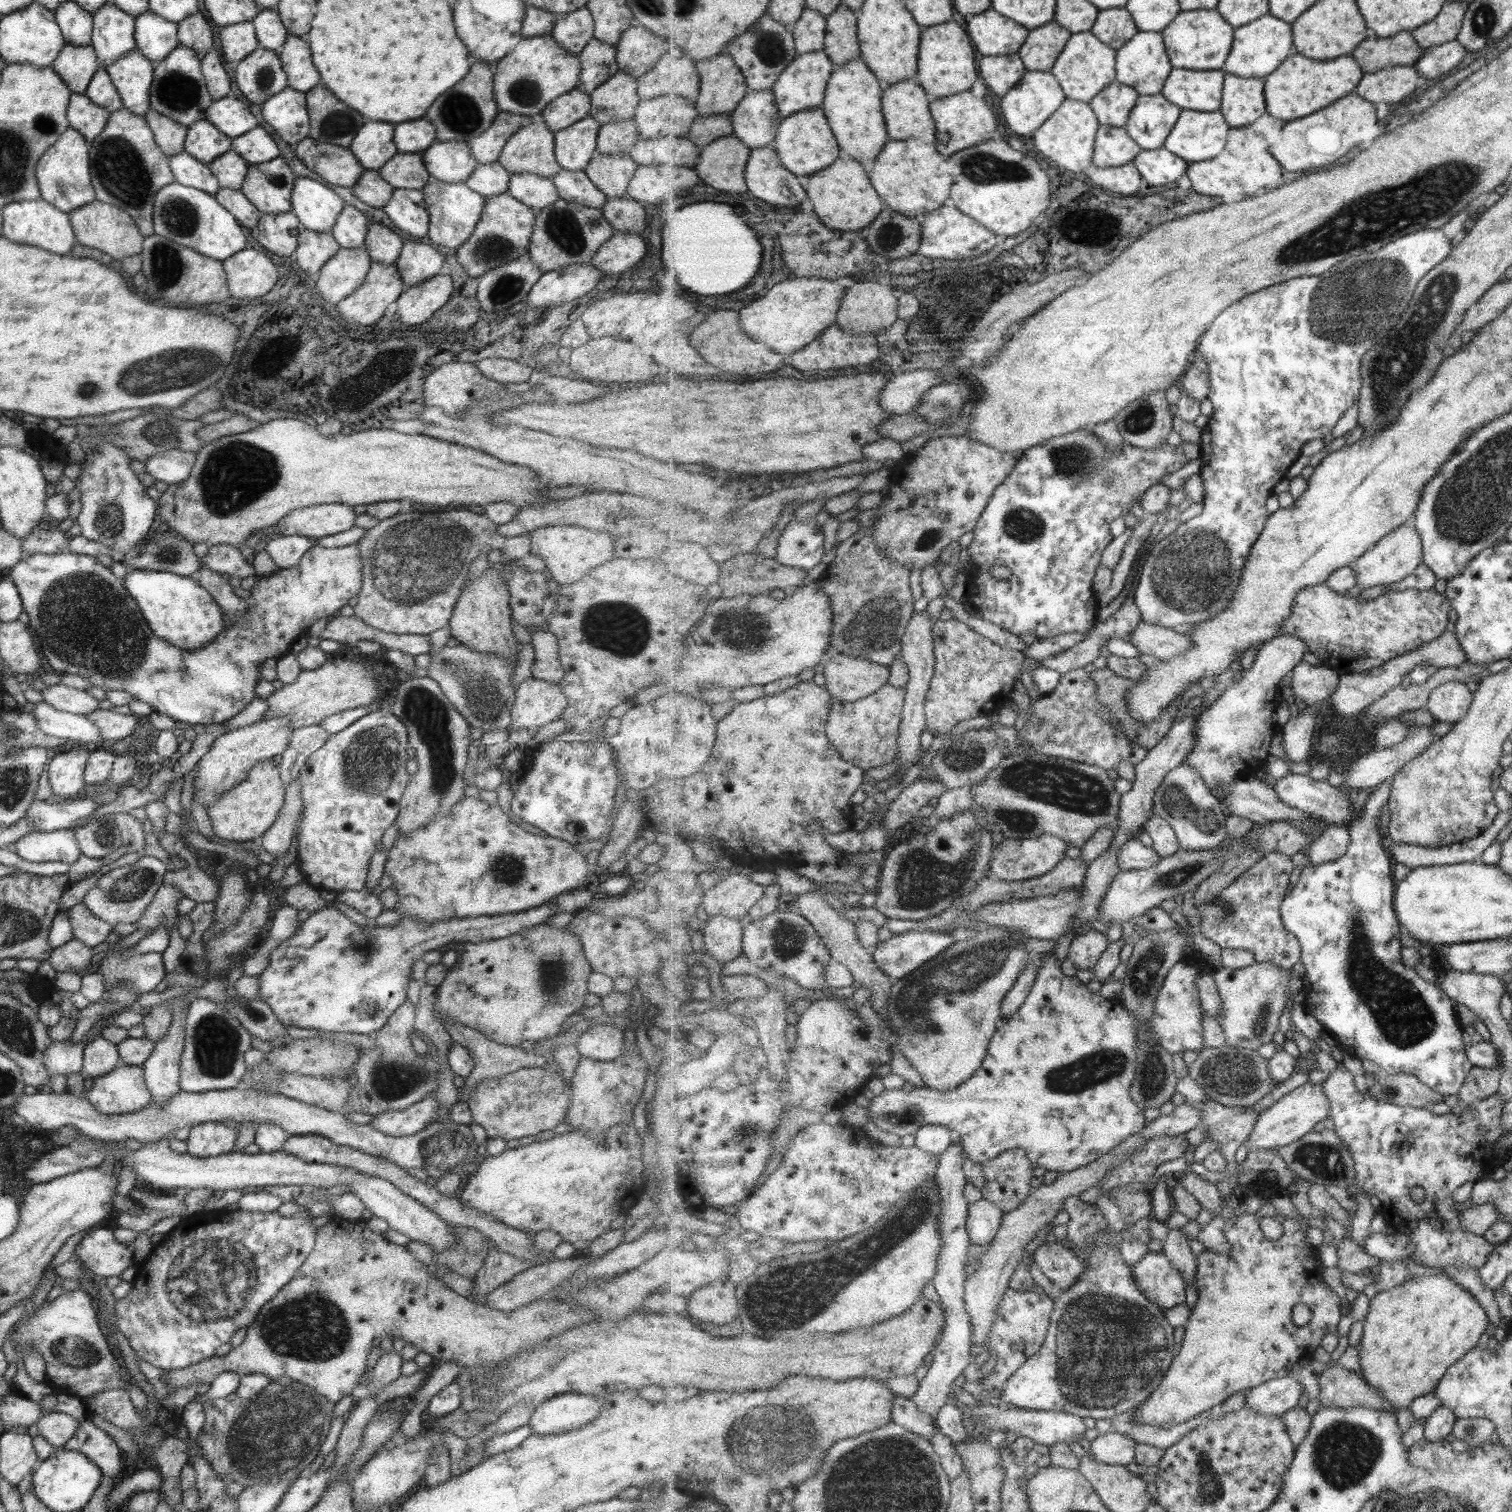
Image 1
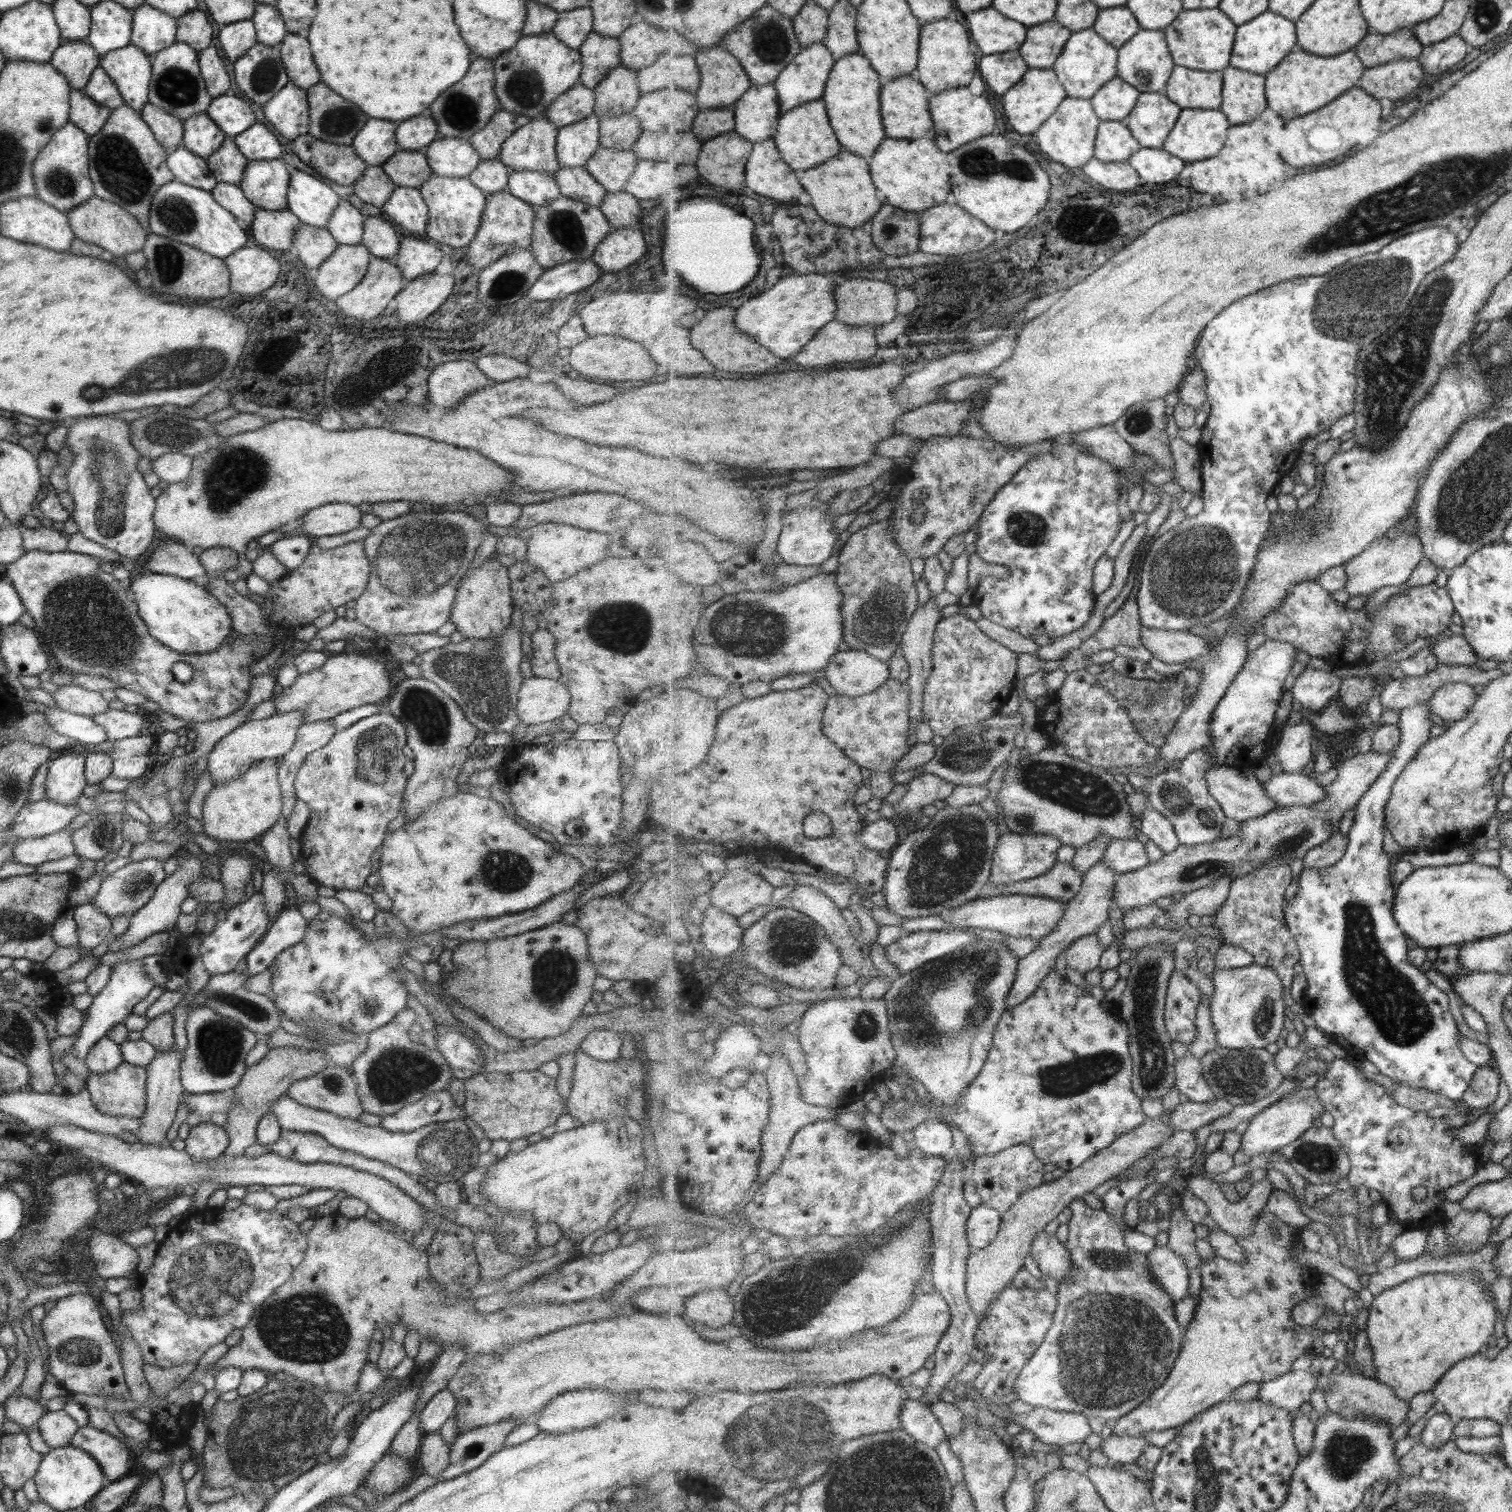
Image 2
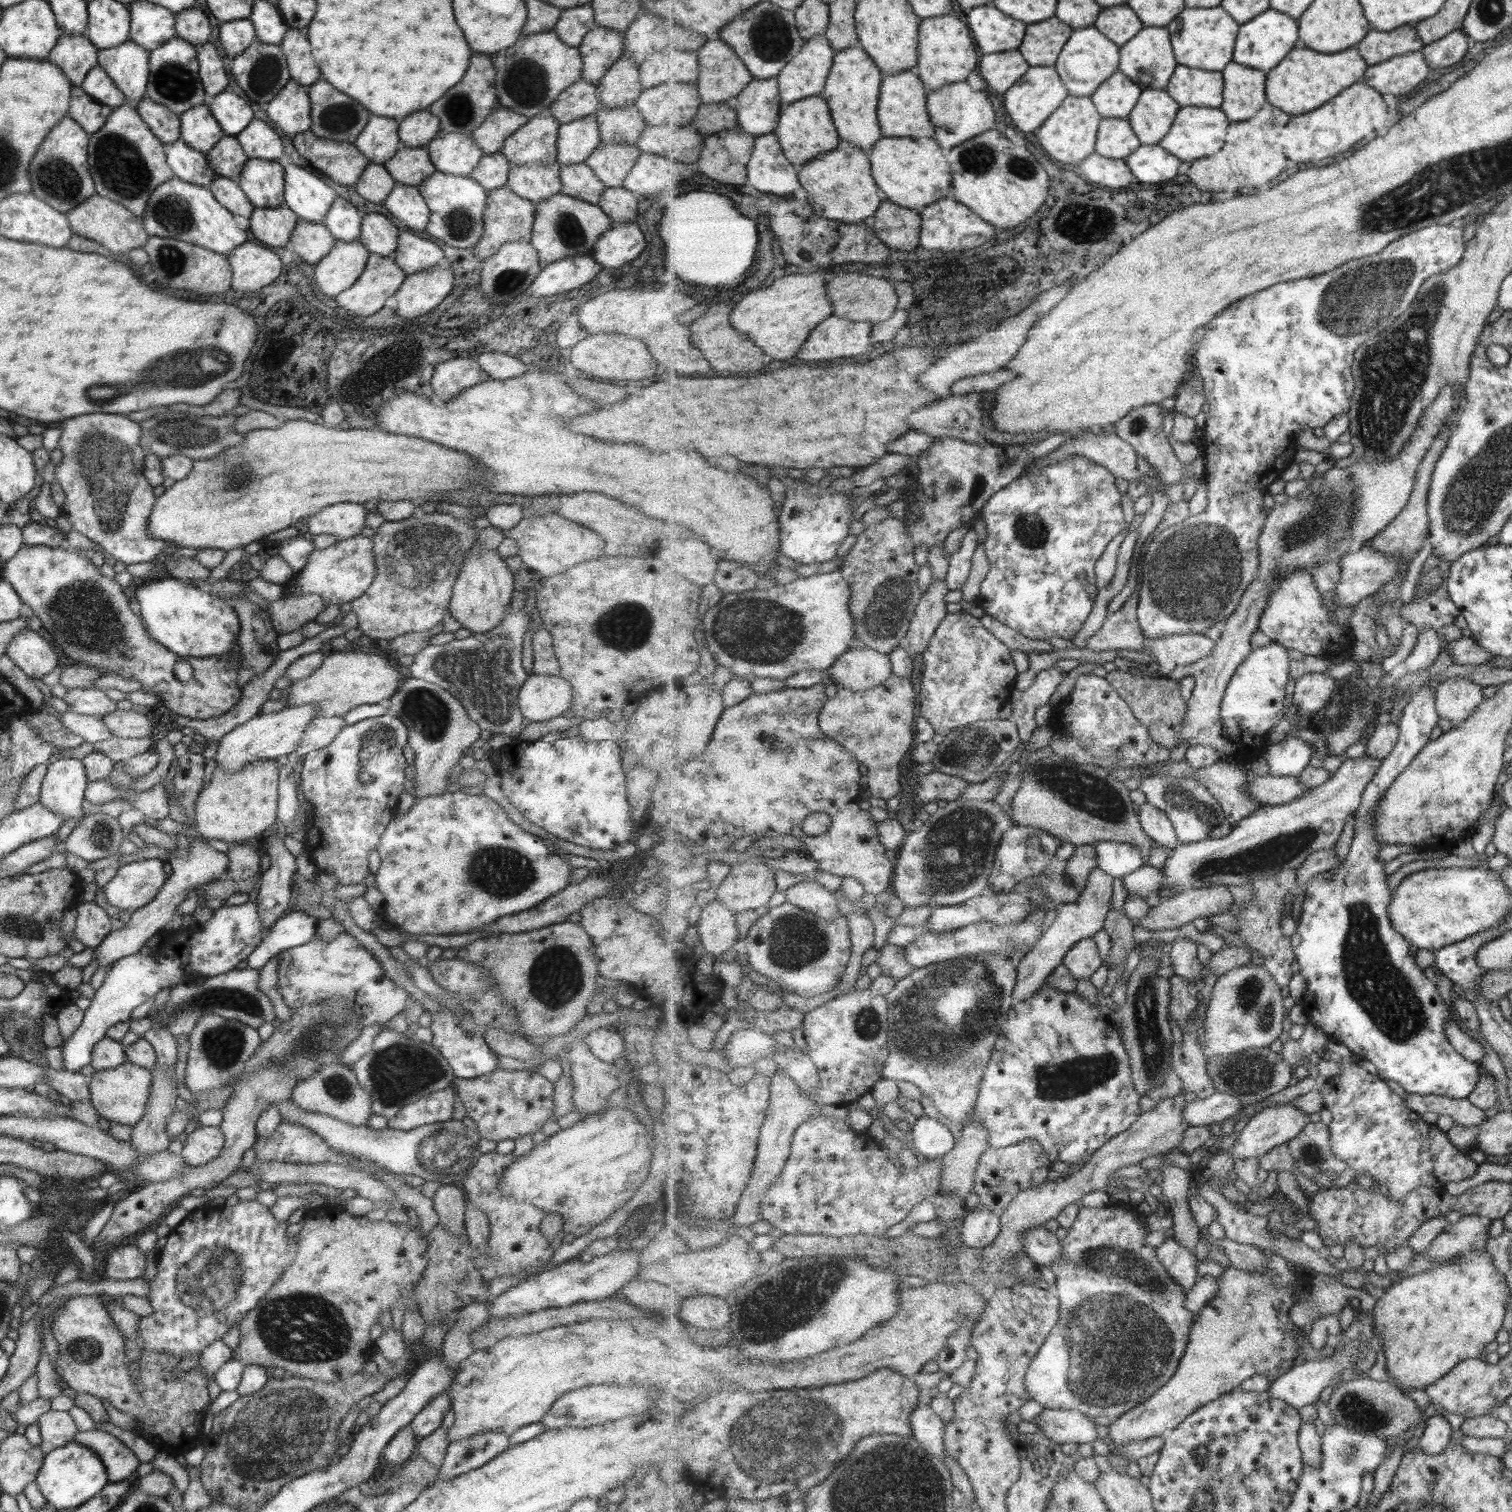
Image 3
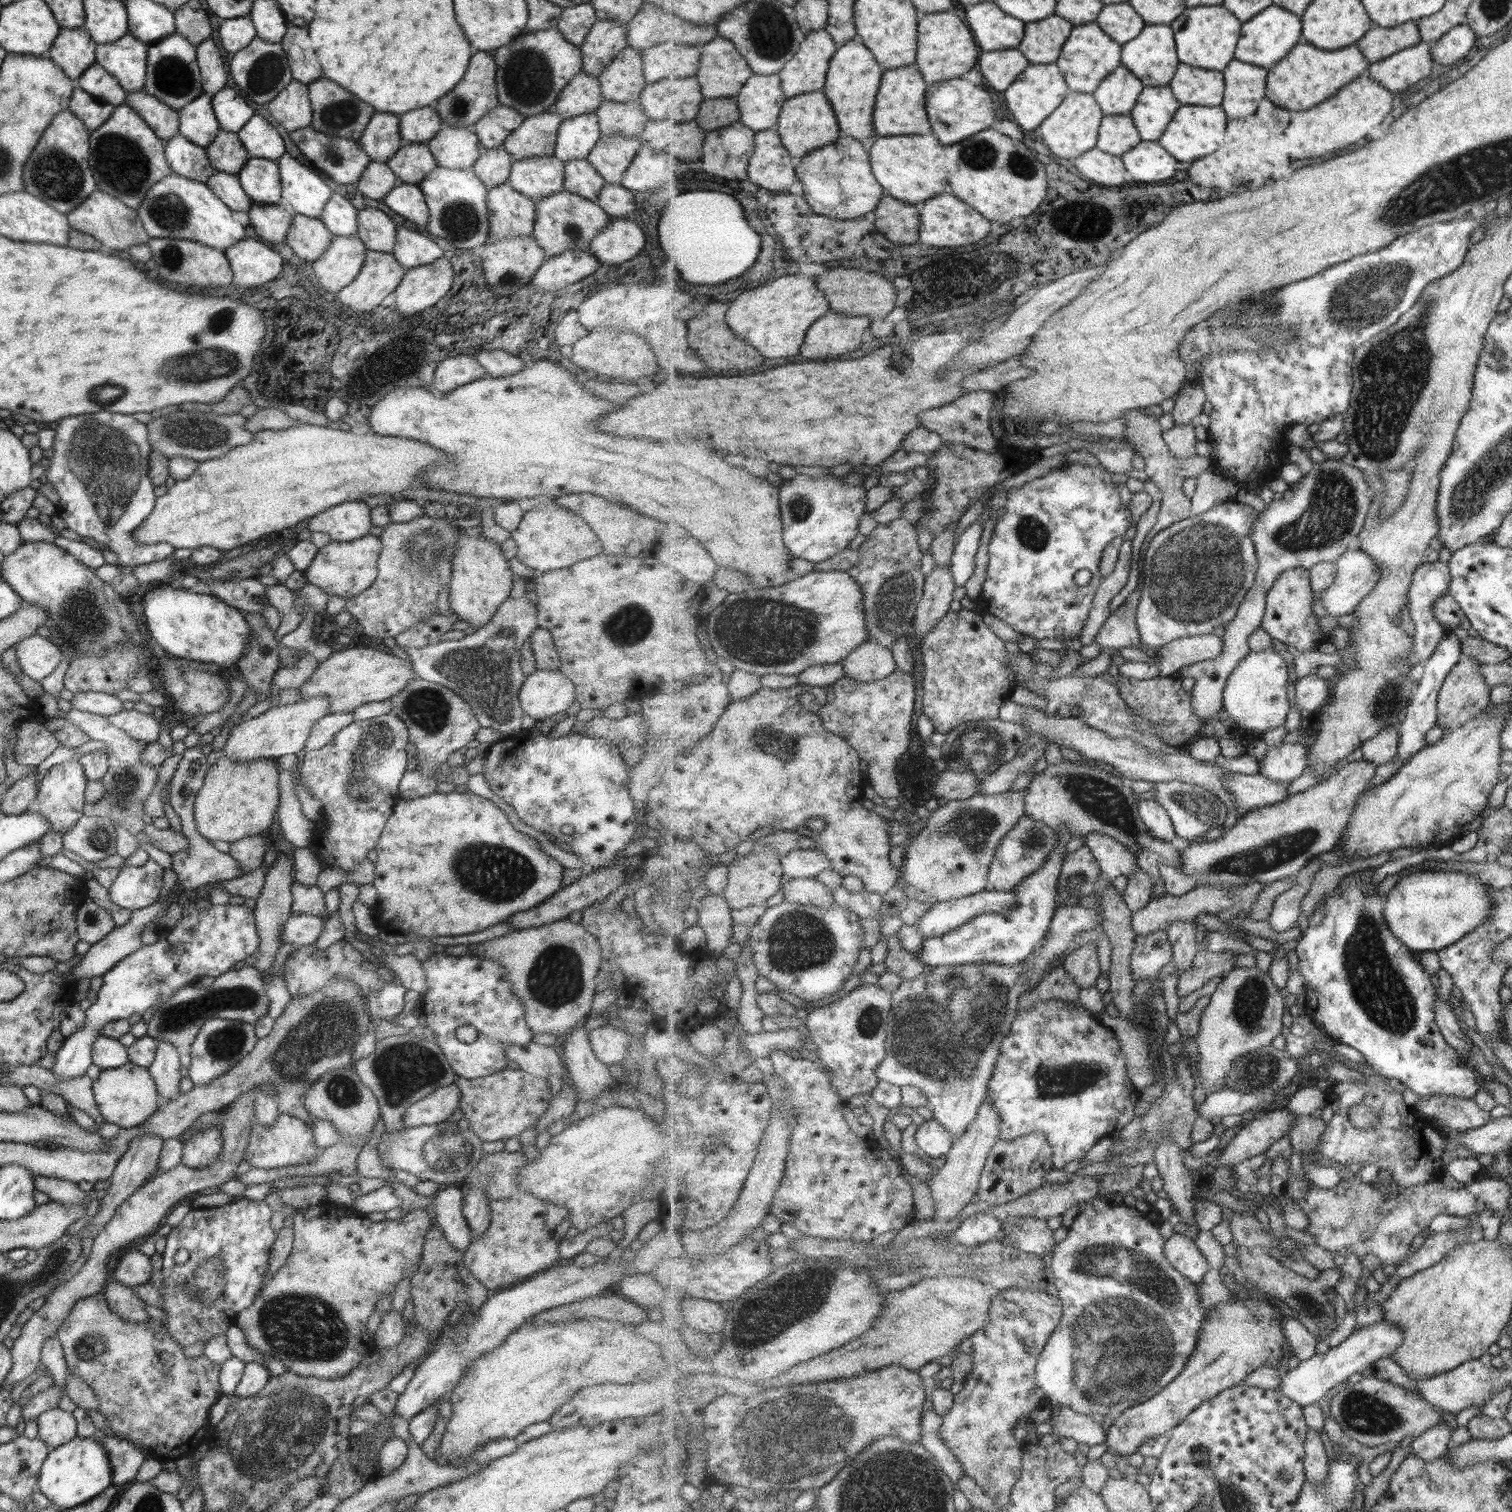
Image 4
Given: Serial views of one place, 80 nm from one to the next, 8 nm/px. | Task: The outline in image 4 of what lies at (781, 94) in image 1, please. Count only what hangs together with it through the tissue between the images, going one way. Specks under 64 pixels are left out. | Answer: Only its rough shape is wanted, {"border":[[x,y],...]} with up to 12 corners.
{"border":[[824,28],[806,35],[778,72],[789,99],[823,90],[837,49]]}

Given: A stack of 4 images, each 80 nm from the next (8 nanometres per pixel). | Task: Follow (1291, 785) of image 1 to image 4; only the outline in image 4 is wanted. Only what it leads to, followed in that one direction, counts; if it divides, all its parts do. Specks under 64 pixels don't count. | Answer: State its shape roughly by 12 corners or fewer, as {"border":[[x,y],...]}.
{"border":[[1230,772],[1240,818],[1288,797],[1288,782]]}

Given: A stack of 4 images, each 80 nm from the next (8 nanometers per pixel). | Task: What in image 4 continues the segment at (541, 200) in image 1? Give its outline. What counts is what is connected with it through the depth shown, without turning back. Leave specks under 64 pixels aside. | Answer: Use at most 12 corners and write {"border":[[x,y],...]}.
{"border":[[554,155],[512,161],[506,182],[537,201],[563,190]]}

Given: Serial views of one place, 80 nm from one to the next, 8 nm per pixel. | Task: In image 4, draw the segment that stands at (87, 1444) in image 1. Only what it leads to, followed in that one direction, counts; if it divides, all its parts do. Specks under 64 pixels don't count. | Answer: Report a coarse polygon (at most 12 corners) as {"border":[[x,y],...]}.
{"border":[[97,1433],[109,1459],[111,1485],[134,1482],[145,1461],[125,1439]]}

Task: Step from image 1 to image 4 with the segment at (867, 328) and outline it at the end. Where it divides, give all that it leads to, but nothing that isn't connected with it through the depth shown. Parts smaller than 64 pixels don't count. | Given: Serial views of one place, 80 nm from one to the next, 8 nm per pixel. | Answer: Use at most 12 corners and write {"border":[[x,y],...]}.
{"border":[[827,267],[815,278],[837,314],[887,318],[892,279]]}

